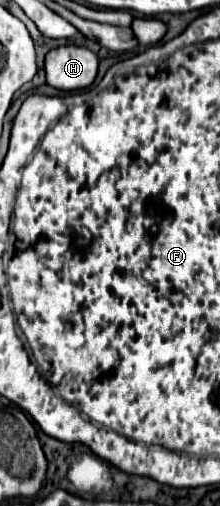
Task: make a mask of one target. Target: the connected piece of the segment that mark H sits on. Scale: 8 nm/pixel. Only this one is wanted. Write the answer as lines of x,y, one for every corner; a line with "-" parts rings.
56,47
46,55
44,71
48,85
60,91
86,89
96,79
98,57
86,47

